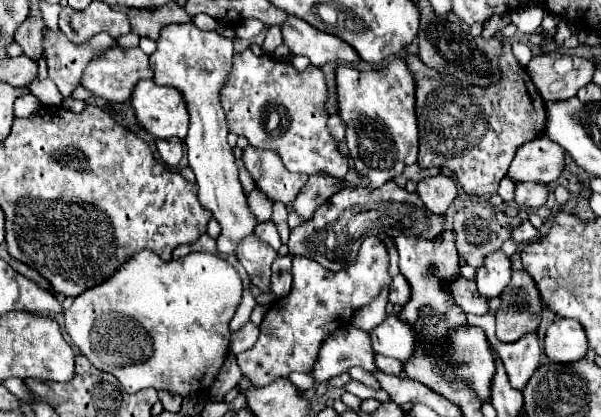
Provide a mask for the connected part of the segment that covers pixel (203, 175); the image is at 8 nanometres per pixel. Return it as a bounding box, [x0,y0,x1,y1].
[149,23,257,253]

